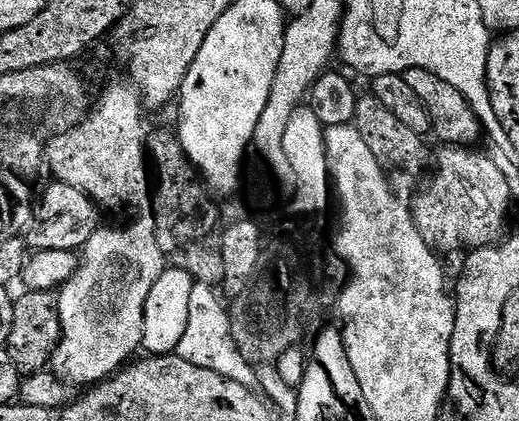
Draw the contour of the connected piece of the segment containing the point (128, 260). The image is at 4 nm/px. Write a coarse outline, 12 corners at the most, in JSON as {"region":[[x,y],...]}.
{"region":[[150,221],[99,226],[57,292],[52,371],[110,378],[167,269]]}

